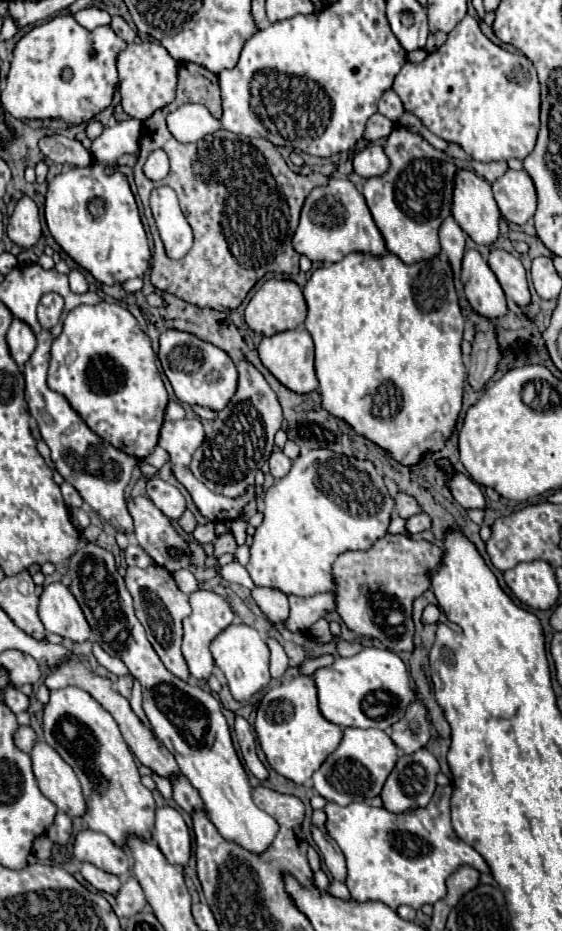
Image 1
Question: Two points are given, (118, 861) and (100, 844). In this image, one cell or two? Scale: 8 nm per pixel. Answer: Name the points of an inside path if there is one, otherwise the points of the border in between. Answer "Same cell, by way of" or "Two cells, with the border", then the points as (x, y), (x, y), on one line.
Same cell, by way of (107, 856)

